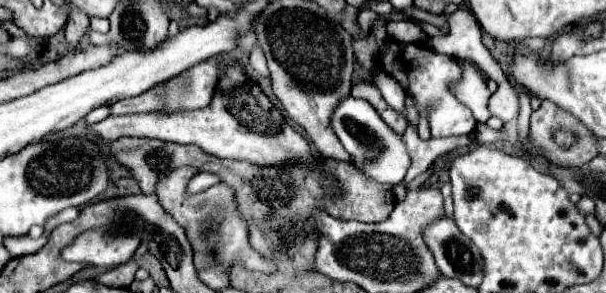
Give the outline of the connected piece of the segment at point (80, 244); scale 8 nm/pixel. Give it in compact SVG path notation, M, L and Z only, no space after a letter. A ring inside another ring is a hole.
M87 231L79 235L67 249L63 249L63 259L83 261L93 267L117 267L127 263L139 247L137 237L117 237L103 235L103 231Z

